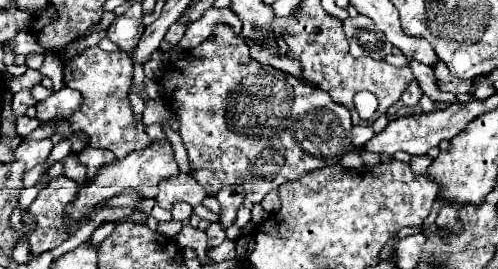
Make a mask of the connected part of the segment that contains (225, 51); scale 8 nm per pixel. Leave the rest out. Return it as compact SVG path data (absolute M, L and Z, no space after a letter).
M218 25L214 29L214 33L204 41L200 43L196 49L190 49L186 51L186 55L182 55L182 59L178 59L176 63L170 65L170 69L166 67L164 69L164 79L162 79L162 87L164 87L164 99L170 103L172 111L178 115L180 119L180 137L184 141L184 147L188 151L188 161L190 161L190 171L188 175L192 175L206 191L218 191L222 185L232 185L232 183L238 183L238 185L244 185L246 189L246 199L244 199L244 205L240 207L238 211L238 217L236 217L235 225L238 227L244 227L248 221L250 221L250 209L254 203L260 203L262 197L282 185L284 181L288 179L298 179L304 171L316 171L316 169L322 169L322 167L328 167L328 165L334 165L340 161L340 157L352 149L352 119L350 119L350 111L344 107L344 105L338 105L334 101L330 101L328 93L314 87L314 85L306 85L298 79L292 79L292 75L284 73L284 71L276 71L274 67L268 67L268 65L260 65L256 63L250 55L248 55L248 45L246 41L234 33L234 29L230 25Z

